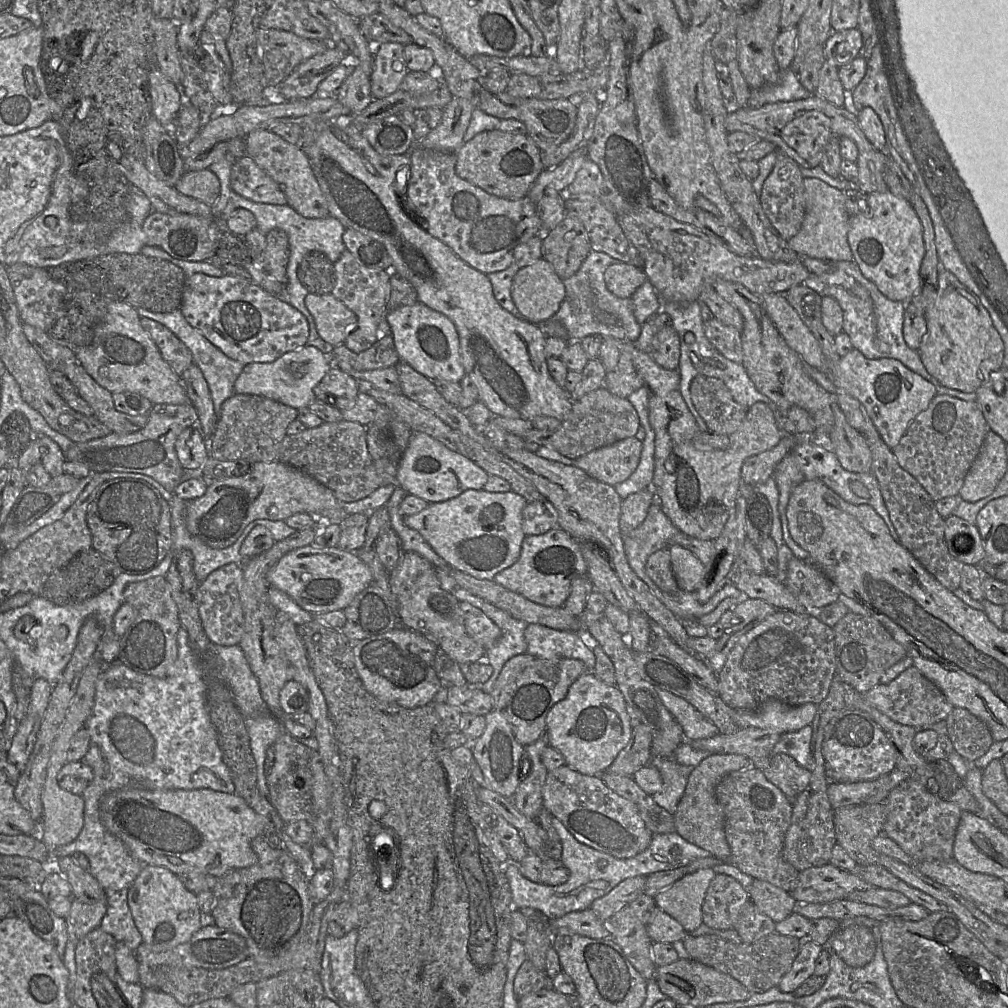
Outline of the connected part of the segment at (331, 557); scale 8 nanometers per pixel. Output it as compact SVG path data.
M314 544L284 554L267 572L267 581L312 615L344 610L354 597L372 584L372 572L355 552Z

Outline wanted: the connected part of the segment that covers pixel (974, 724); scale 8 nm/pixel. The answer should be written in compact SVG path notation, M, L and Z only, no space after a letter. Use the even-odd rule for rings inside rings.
M954 708L945 719L946 735L954 752L973 763L994 742L988 726L964 708Z

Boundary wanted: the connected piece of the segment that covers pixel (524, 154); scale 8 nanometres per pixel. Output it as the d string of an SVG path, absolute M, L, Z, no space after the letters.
M489 130L476 134L456 151L455 173L485 192L514 200L527 195L543 170L540 149L527 134Z

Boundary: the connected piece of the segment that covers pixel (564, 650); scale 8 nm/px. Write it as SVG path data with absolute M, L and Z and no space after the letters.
M528 624L524 632L527 652L535 658L570 658L582 661L593 671L596 658L578 633L561 631L539 624Z

